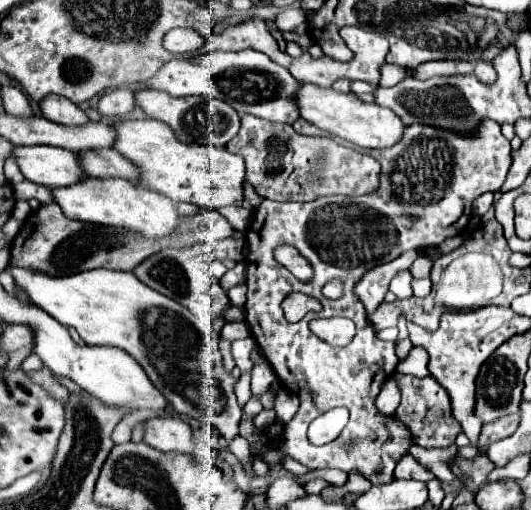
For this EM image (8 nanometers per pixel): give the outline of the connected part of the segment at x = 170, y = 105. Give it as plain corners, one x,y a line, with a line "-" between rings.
140,90
140,92
136,92
136,104
144,110
144,114
148,118
166,122
174,130
176,138
180,138
180,142
212,144
212,138
228,128
228,116
224,114
224,110
218,108
216,98
204,98
204,96
174,98
170,94
158,92
158,90

